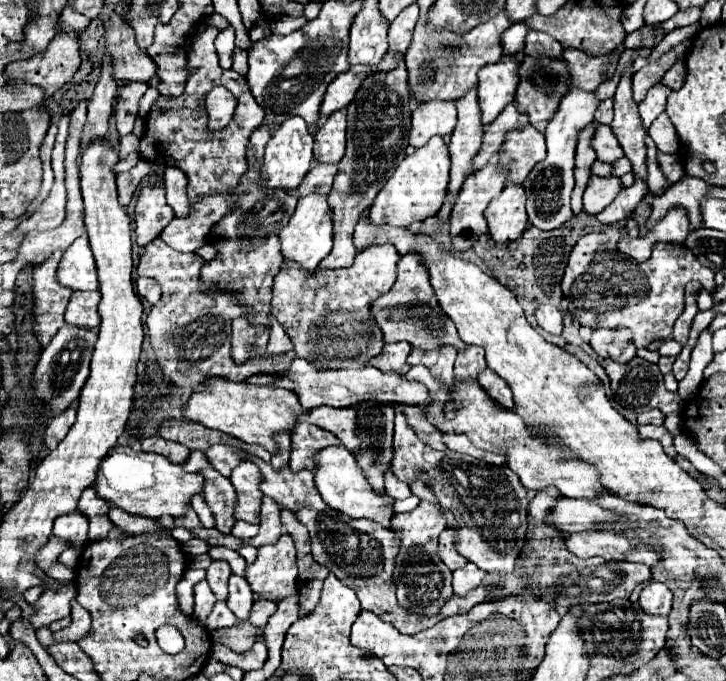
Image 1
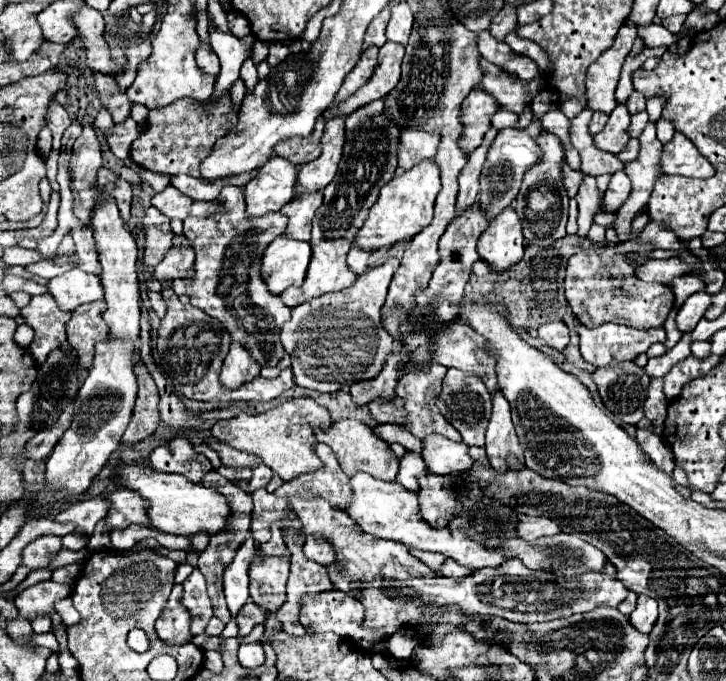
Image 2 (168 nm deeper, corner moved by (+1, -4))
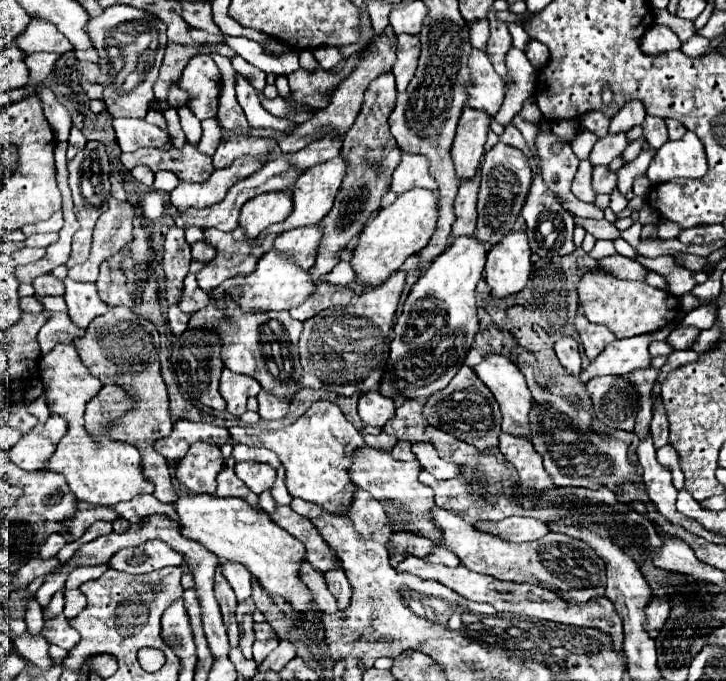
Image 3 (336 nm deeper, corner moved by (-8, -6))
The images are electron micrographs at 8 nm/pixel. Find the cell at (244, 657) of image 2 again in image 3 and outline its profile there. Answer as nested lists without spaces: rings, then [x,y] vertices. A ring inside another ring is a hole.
[[[271,639],[271,641],[255,641],[255,645],[253,645],[253,659],[255,659],[255,663],[257,665],[261,665],[263,663],[263,659],[277,647],[277,639]]]

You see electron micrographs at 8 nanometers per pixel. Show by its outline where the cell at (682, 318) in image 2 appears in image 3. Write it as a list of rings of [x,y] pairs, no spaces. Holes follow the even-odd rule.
[[[677,327],[667,337],[667,343],[673,345],[675,349],[691,349],[691,345],[697,341],[699,333],[701,331],[697,327]]]

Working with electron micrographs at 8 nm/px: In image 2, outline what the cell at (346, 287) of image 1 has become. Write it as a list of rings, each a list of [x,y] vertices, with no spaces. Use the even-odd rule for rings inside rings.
[[[388,259],[384,265],[360,275],[352,287],[326,293],[292,309],[292,319],[284,323],[280,341],[290,355],[290,367],[298,387],[308,387],[306,377],[332,383],[356,383],[378,377],[394,343],[392,335],[382,327],[382,305],[398,265],[398,259]]]

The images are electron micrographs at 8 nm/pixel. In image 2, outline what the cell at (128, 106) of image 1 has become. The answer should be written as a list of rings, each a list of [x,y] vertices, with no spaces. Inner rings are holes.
[[[96,71],[94,73],[94,87],[100,97],[100,103],[110,111],[114,123],[122,123],[128,117],[132,105],[126,99],[126,95],[118,89],[116,81],[110,75],[102,75]]]

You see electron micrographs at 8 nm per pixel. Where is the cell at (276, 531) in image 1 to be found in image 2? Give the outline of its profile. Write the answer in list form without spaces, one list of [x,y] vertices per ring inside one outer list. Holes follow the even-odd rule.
[[[274,525],[272,527],[272,539],[268,541],[268,543],[264,543],[264,545],[258,545],[258,553],[260,555],[274,555],[274,557],[284,557],[284,559],[288,559],[290,561],[290,551],[288,551],[288,547],[286,547],[286,543],[284,543],[284,539],[282,539],[282,533],[280,533],[280,529]]]

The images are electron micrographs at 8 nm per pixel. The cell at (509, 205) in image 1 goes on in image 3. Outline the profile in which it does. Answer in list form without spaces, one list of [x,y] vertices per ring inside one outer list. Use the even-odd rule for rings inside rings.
[[[511,231],[487,255],[485,281],[495,297],[519,293],[531,271],[531,249],[525,231]]]

